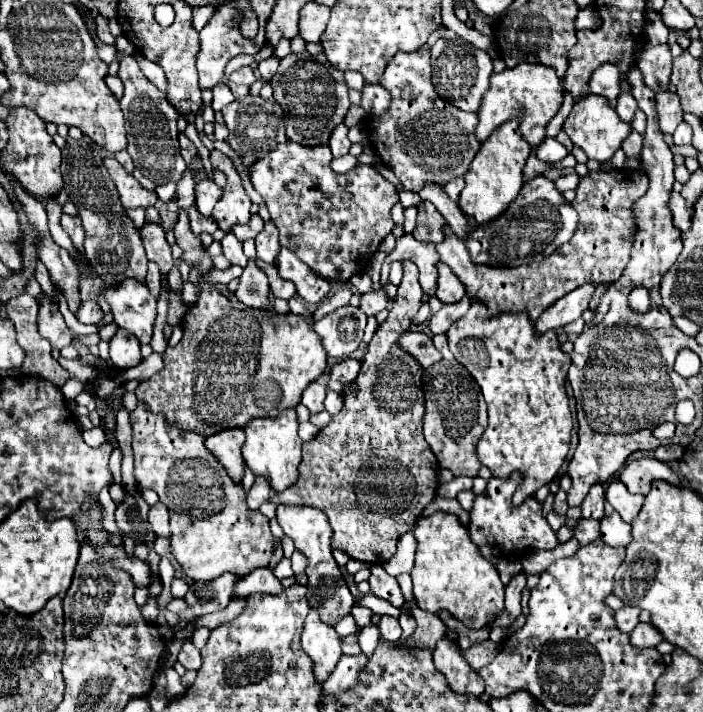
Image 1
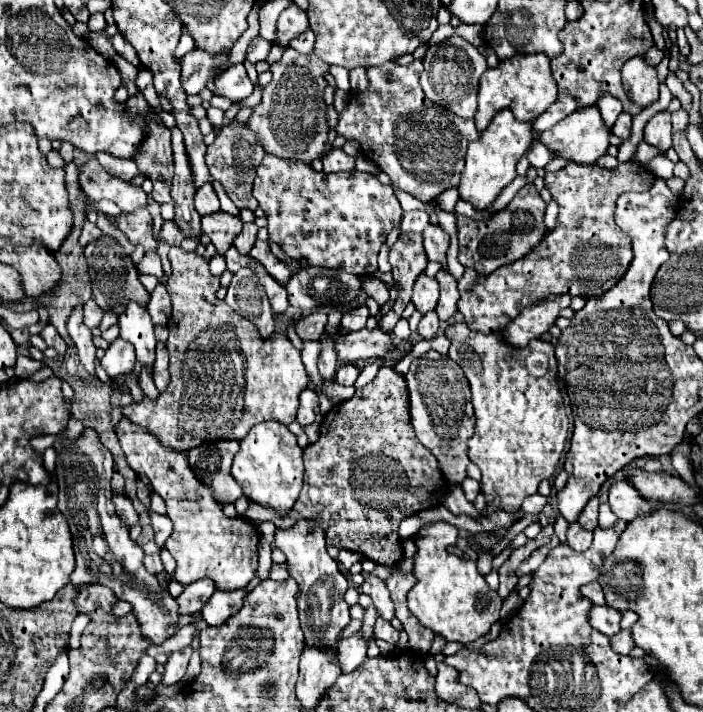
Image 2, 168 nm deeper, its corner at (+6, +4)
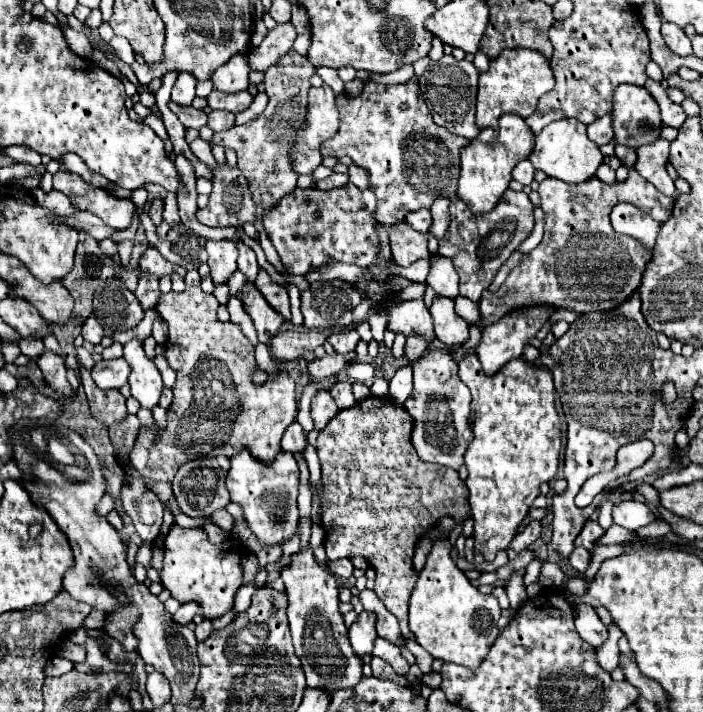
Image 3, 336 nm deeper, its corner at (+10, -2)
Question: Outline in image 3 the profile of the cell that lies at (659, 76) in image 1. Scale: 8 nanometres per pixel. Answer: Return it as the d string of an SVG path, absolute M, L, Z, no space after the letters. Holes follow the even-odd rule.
M619 84L613 98L613 130L615 142L639 148L657 140L661 134L661 116L657 102L647 88L635 84Z

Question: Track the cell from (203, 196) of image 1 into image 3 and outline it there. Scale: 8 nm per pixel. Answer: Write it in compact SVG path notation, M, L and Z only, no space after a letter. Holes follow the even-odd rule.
M217 164L213 172L213 192L207 208L199 209L196 217L207 226L239 226L253 222L253 198L237 166Z

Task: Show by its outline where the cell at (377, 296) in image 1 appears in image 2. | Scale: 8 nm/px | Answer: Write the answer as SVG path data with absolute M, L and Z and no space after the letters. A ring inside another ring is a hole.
M359 306L359 308L353 308L353 310L345 312L343 318L341 318L341 334L363 330L367 318L369 318L367 306Z

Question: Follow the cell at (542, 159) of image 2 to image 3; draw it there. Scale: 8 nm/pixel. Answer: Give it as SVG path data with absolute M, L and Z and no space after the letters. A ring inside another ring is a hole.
M521 160L521 162L515 166L515 170L513 170L513 178L515 178L517 182L521 182L523 186L531 184L531 182L533 182L533 176L535 176L535 168L533 168L533 164L531 164L529 160Z

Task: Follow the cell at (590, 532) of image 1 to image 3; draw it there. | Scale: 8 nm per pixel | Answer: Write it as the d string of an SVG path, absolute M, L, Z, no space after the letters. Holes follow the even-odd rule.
M575 548L569 556L569 564L583 574L589 568L589 552L585 548Z

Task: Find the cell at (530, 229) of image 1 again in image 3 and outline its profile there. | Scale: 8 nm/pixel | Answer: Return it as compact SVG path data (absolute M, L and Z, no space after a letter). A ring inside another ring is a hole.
M507 190L501 196L497 208L493 208L489 214L481 214L481 216L471 214L469 208L459 198L453 198L449 212L451 212L451 224L445 236L439 240L437 252L453 260L453 266L459 274L459 294L473 302L479 302L481 292L489 288L503 262L531 234L533 204L525 192Z

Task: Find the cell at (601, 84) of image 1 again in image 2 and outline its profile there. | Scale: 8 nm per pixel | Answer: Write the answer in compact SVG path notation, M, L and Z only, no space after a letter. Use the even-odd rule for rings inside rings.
M603 94L599 100L597 100L597 108L601 112L601 118L605 122L607 128L611 128L617 120L617 116L623 112L623 106L617 98L613 98L611 94Z

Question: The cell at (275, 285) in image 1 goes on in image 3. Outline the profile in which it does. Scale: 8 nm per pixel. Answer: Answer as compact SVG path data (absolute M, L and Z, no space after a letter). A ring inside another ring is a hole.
M241 270L233 272L233 276L229 276L227 286L231 290L231 294L235 294L243 302L245 312L251 316L251 320L255 324L259 342L269 342L277 334L279 326L283 324L283 316L279 312L275 312L275 308L269 306L269 302L261 296L261 292L257 292L255 284L249 284L245 280L245 274Z

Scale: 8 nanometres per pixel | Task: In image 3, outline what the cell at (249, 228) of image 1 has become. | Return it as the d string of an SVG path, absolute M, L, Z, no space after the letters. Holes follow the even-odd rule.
M241 242L237 248L239 248L239 260L237 260L239 270L247 276L249 282L255 282L255 276L259 272L259 264L257 264L257 256L255 256L253 248L247 246L245 242Z

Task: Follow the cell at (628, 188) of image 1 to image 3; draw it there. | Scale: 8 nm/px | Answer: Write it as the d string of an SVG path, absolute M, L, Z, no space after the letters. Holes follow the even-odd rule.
M633 168L629 170L629 178L625 182L613 184L605 184L597 176L581 184L545 178L537 192L541 196L541 208L545 210L545 236L541 244L531 250L527 258L507 276L505 284L513 284L513 288L499 288L497 294L489 290L483 292L479 300L479 330L485 330L489 324L523 306L543 304L575 310L579 314L615 308L639 288L645 266L651 260L651 252L645 250L637 240L617 234L611 228L611 208L617 202L631 202L643 212L651 214L657 222L665 222L673 208L673 198L657 192L657 188L653 188L653 184L641 178L641 174ZM557 258L563 258L563 264L557 264Z

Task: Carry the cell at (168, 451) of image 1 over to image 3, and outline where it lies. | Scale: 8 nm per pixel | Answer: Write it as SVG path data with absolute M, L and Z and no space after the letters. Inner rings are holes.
M173 522L165 538L165 564L159 574L173 598L179 602L197 600L201 602L205 618L219 618L233 608L233 598L243 584L241 550L223 550L207 540L203 528L181 528Z

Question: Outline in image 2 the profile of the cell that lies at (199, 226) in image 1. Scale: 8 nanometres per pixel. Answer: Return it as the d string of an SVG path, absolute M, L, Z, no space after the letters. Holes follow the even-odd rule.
M165 222L161 232L157 234L157 240L169 244L169 246L181 246L183 250L195 250L197 242L185 242L185 238L181 238L181 230L177 230L177 226L173 226L173 222Z

